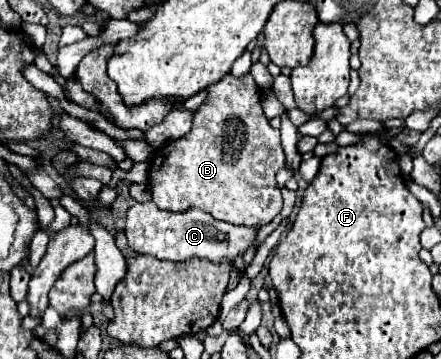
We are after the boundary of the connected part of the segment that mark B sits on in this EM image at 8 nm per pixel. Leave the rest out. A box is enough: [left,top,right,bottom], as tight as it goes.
[149,74,285,226]

